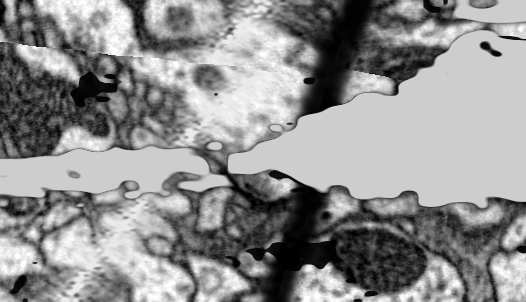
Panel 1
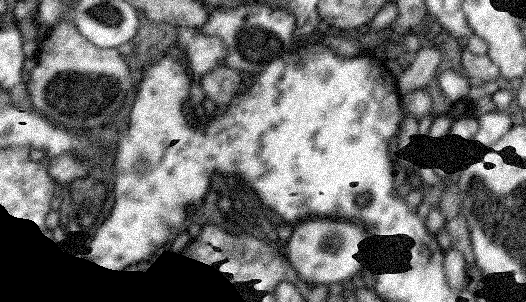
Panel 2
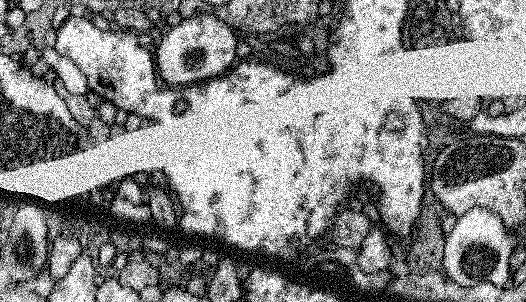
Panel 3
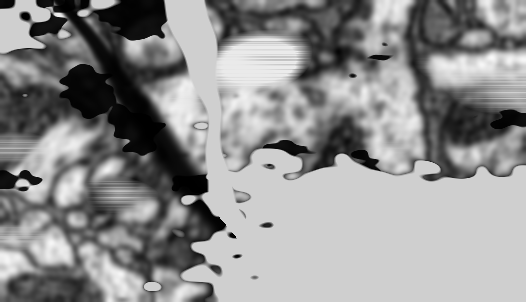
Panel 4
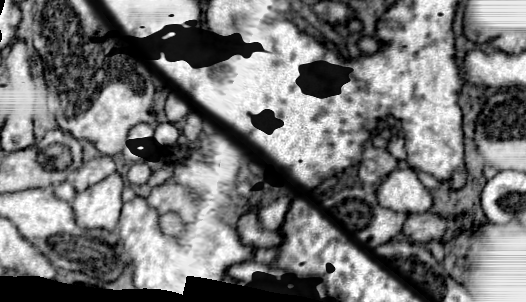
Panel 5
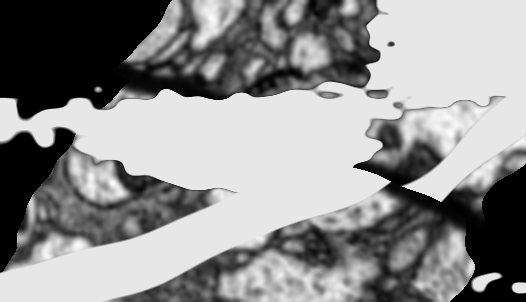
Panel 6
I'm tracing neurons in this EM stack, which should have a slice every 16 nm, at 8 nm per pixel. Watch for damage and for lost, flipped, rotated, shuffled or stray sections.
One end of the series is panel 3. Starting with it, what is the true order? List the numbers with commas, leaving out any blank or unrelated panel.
3, 2, 1, 5, 4, 6

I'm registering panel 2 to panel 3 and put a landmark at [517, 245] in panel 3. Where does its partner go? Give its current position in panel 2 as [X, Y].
[68, 10]

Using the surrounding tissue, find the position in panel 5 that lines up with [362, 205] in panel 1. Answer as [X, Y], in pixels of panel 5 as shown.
[404, 227]

